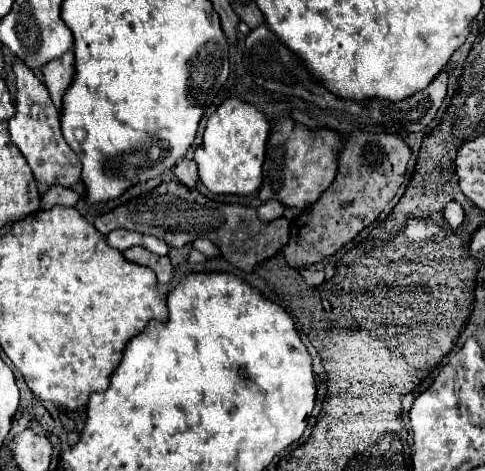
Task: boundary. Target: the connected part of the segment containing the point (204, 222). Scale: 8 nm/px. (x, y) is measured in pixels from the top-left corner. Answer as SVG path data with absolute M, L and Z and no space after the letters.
M162 182L152 192L132 198L116 210L98 216L94 226L102 234L108 234L116 228L150 234L176 248L186 246L198 238L208 238L220 250L222 258L226 258L232 266L240 268L242 272L252 272L256 264L278 254L290 240L290 222L286 218L262 222L254 208L208 200L200 192L190 190L180 182Z

